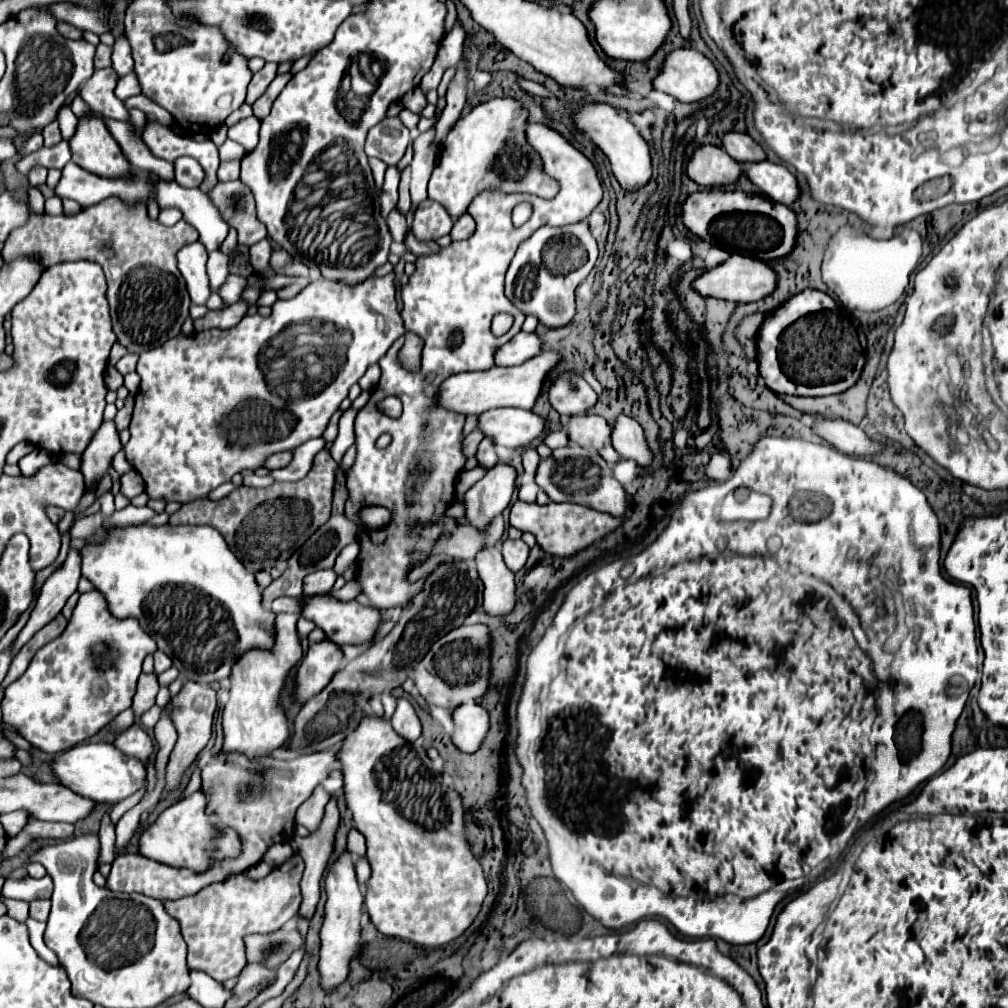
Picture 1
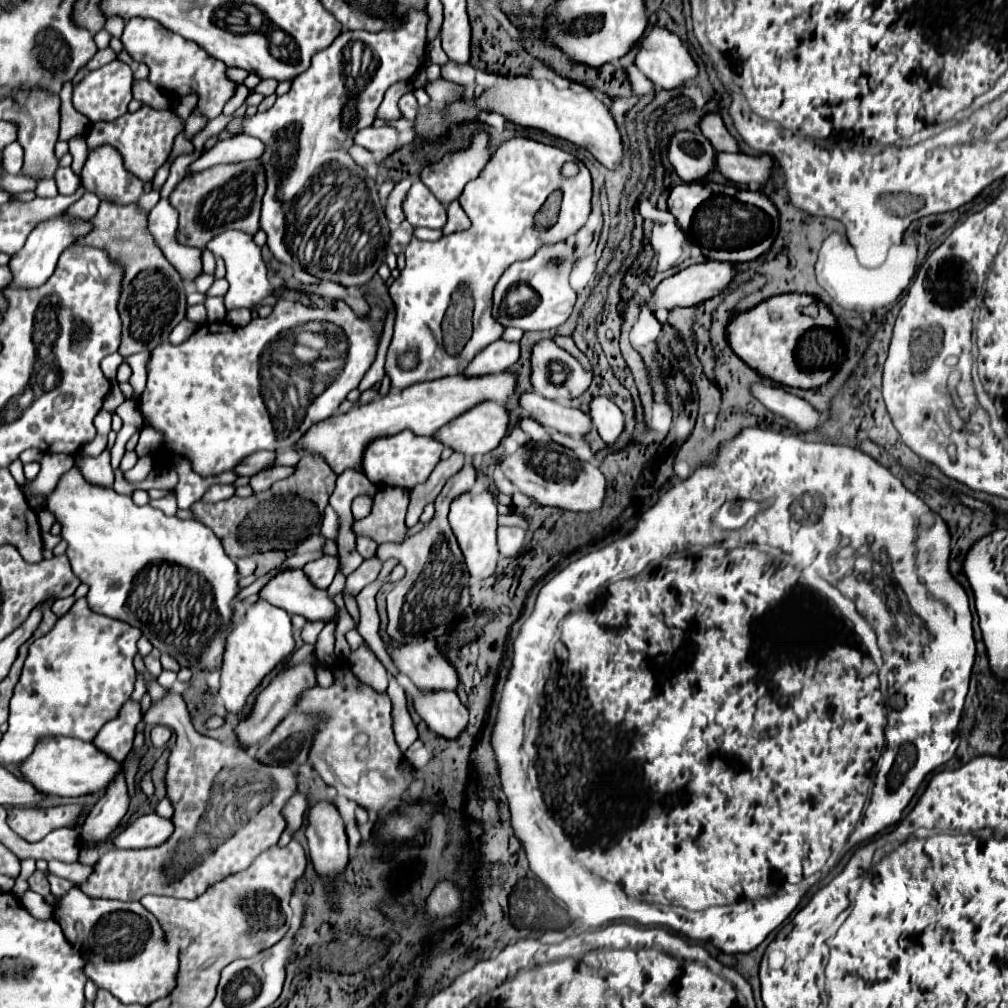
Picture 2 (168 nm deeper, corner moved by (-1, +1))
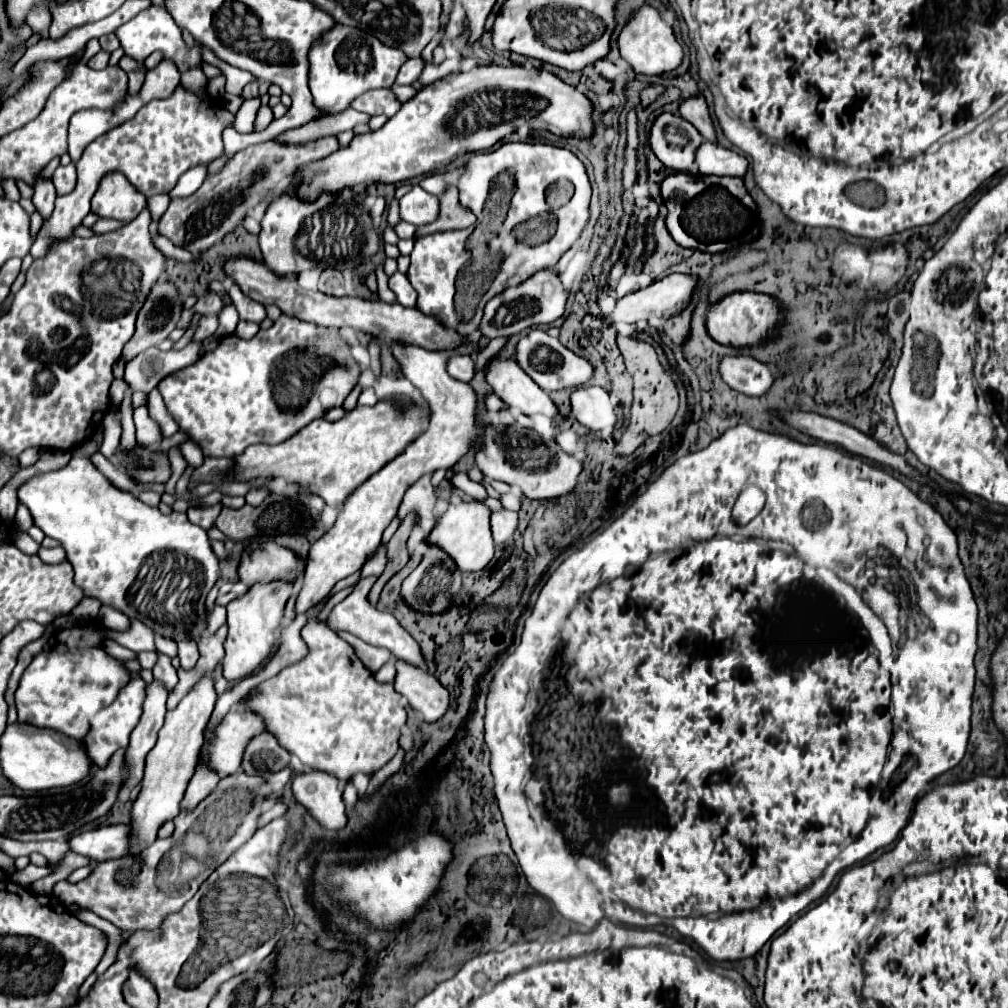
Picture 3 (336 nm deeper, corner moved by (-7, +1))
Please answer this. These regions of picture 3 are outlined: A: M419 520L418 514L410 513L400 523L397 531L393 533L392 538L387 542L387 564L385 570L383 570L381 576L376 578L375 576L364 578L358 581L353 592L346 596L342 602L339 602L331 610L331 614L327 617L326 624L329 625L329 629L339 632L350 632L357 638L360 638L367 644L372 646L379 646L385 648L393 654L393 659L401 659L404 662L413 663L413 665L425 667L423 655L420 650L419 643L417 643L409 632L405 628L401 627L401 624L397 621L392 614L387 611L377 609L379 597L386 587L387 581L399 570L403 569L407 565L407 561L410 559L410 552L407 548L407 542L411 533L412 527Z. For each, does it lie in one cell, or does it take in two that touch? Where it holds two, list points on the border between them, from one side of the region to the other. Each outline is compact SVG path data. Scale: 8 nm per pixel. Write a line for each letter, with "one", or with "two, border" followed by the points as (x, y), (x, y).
A: two, border (376, 578), (366, 596), (375, 606)

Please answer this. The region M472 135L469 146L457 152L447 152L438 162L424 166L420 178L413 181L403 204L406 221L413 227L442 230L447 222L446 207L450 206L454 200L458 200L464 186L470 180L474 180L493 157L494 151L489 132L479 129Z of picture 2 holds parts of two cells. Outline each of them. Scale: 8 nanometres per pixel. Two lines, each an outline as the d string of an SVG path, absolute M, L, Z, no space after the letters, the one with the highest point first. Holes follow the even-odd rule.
M479 129L475 130L472 135L469 146L462 150L457 150L457 152L447 152L438 162L433 164L429 163L424 166L423 171L421 171L419 179L422 180L423 184L427 186L427 189L433 193L437 201L443 204L443 207L448 207L451 202L458 200L460 194L463 193L464 186L468 184L470 180L474 180L493 157L494 151L489 132Z
M415 179L403 204L406 221L415 228L442 230L447 222L446 207L433 196L423 181Z

